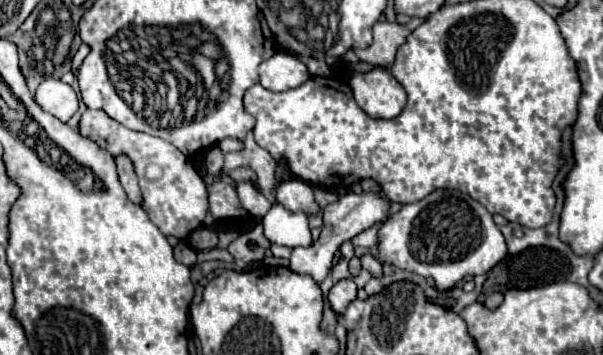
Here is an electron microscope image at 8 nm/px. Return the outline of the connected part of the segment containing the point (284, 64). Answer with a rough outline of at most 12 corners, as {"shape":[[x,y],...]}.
{"shape":[[277,52],[261,62],[261,86],[273,92],[311,78],[297,56]]}

